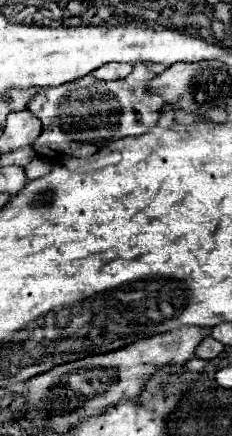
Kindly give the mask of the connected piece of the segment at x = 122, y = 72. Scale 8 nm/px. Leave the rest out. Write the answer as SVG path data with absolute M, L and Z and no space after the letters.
M106 63L104 67L96 69L92 75L98 79L104 79L104 81L116 81L116 79L128 77L130 71L132 71L132 65L128 65L128 63Z

